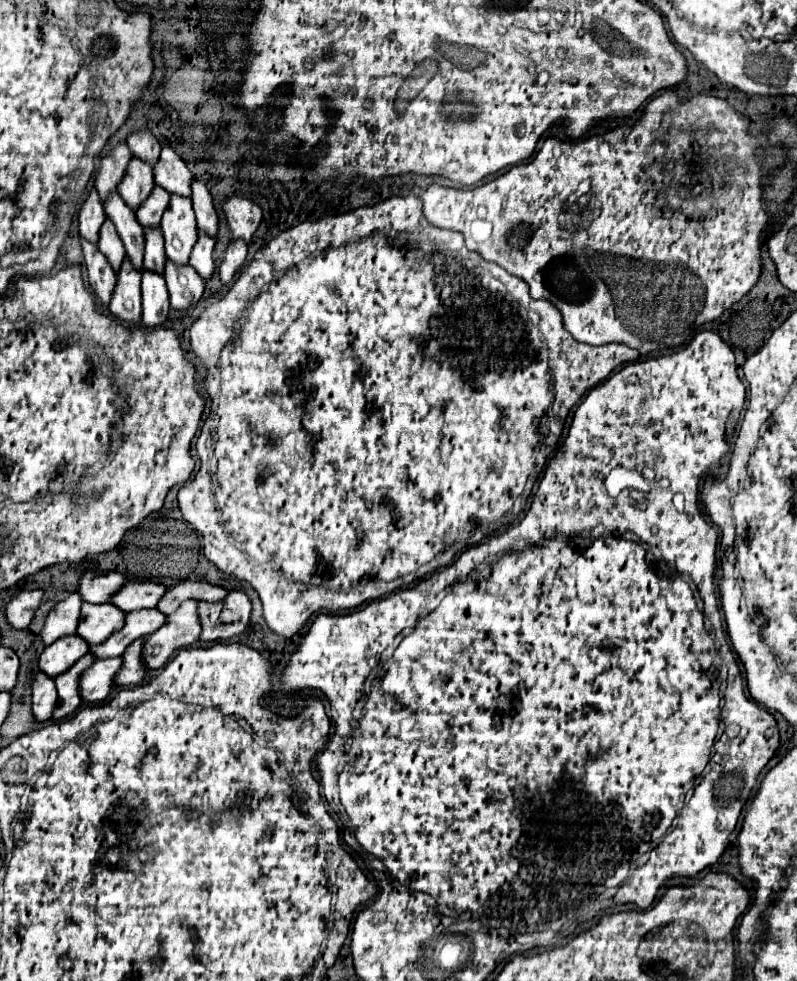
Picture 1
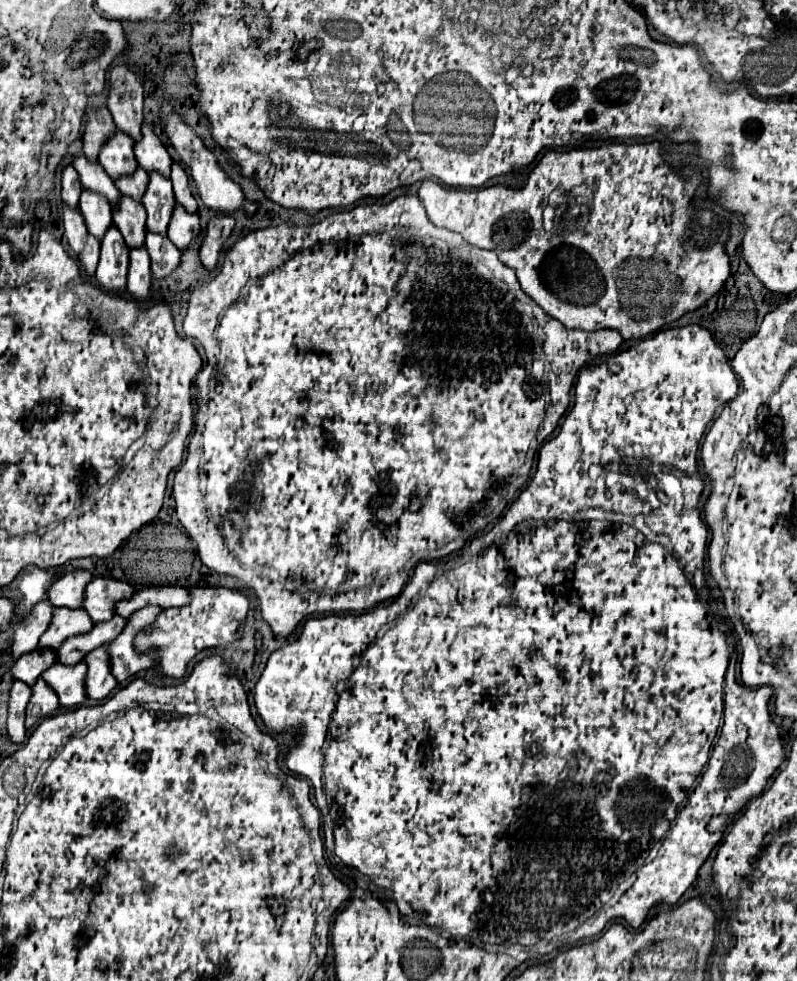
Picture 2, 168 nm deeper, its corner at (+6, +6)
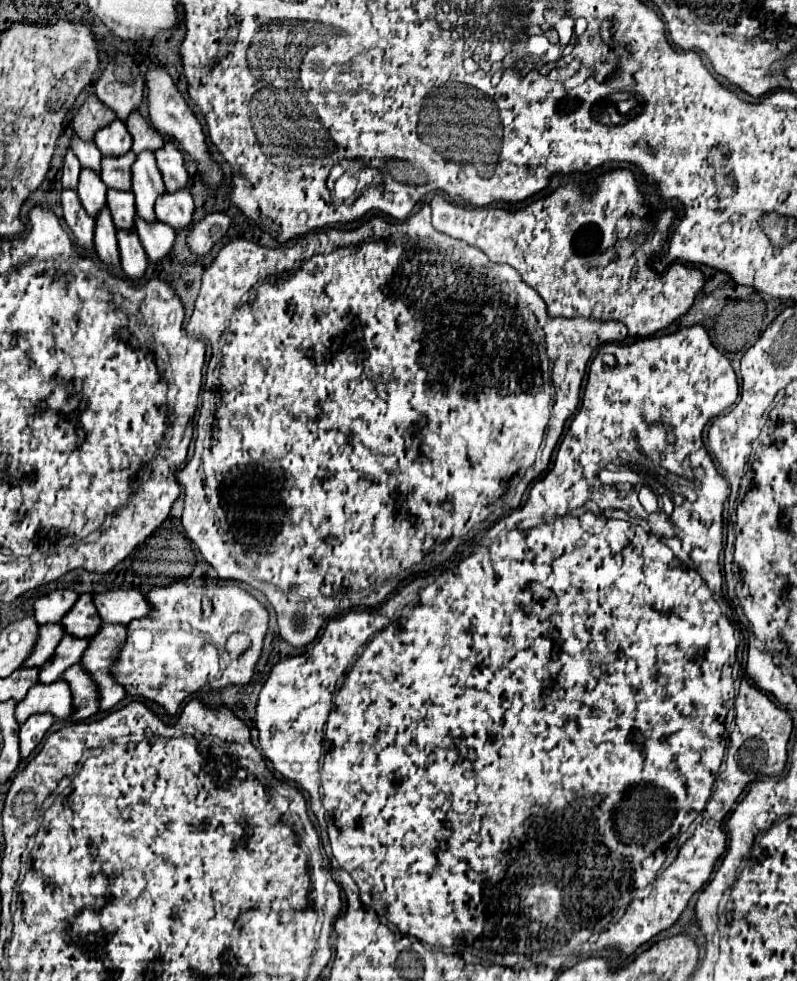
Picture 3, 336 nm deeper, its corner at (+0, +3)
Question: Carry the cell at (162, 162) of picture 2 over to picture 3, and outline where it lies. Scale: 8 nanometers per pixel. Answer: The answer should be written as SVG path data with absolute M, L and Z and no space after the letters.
M133 111L127 119L125 119L125 127L133 137L133 151L139 153L139 149L159 149L159 145L163 145L163 137L141 117L139 111Z

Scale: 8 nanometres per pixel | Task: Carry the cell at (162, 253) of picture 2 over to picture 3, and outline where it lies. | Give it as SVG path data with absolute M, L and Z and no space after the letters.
M135 217L135 229L137 229L141 245L151 261L163 259L171 251L173 241L175 241L175 231L169 225L161 223L161 221L147 223L141 217Z

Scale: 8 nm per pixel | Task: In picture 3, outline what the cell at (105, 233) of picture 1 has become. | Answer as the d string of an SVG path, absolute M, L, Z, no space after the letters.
M85 167L81 169L77 193L79 193L81 205L85 207L85 211L87 211L91 217L95 217L95 213L99 213L99 209L105 207L107 187L103 185L99 173L95 173L93 169L85 169Z

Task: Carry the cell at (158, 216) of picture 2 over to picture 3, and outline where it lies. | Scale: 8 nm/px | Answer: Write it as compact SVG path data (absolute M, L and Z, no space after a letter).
M143 151L137 155L131 167L131 191L135 195L137 215L145 221L155 221L155 197L163 191L163 177L159 177L159 169L155 165L155 155L151 151Z

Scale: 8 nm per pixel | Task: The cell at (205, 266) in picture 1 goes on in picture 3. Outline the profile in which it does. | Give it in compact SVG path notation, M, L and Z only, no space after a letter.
M179 189L175 193L165 191L155 201L155 217L173 229L185 229L193 217L193 199L189 189Z

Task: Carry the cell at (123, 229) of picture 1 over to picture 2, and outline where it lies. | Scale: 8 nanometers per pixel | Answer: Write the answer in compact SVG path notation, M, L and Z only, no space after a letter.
M77 154L75 160L73 160L73 166L79 172L81 182L87 190L105 196L113 208L119 204L121 192L117 190L117 186L109 178L109 174L105 174L105 170L99 162L89 162L83 154Z

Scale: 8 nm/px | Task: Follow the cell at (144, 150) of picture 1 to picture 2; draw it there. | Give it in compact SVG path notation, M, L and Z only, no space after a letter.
M115 66L109 72L109 110L121 132L133 140L141 138L143 86L125 66Z

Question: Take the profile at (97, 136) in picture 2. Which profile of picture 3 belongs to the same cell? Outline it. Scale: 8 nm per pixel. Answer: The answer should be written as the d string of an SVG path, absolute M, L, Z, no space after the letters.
M87 95L85 103L79 107L77 115L73 117L73 129L83 141L93 141L95 129L109 125L115 121L115 111L103 105L95 95Z

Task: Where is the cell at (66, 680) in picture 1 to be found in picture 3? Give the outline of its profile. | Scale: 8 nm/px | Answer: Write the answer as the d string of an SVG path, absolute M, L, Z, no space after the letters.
M39 713L35 717L29 717L23 727L21 727L21 733L19 733L19 753L21 753L21 759L25 761L33 751L35 747L43 741L45 733L49 731L49 727L53 725L53 717L49 713Z

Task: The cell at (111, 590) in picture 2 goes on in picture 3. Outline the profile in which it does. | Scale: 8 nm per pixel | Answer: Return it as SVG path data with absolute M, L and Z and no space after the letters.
M81 595L77 603L63 615L59 625L71 637L91 637L91 633L95 633L95 629L99 629L101 625L91 595Z

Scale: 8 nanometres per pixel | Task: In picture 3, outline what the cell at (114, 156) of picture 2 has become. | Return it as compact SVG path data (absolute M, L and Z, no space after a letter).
M115 119L113 123L101 127L95 137L93 137L95 145L99 147L101 153L107 155L119 155L119 153L127 153L131 149L131 135L127 133L127 127L123 121Z

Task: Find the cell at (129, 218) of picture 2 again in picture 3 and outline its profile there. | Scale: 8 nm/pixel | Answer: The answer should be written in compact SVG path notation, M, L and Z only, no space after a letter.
M107 191L107 207L113 215L113 223L117 229L135 229L135 197L129 191Z

